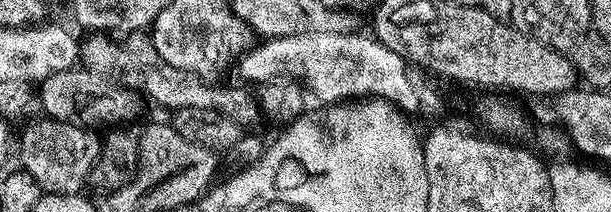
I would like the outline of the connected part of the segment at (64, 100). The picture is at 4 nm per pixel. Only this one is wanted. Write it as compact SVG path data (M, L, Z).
M89 69L61 71L41 80L40 87L42 92L39 95L37 92L36 99L42 102L42 107L46 110L43 112L49 118L59 119L65 123L76 123L87 129L98 129L101 123L126 125L122 123L136 118L141 113L144 102L139 92Z

